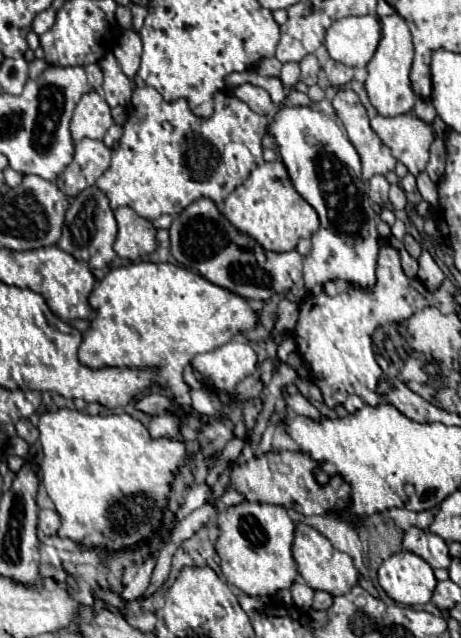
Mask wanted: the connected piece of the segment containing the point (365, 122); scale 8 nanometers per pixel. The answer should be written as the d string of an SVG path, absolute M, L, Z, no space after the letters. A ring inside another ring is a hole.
M342 88L336 92L332 106L342 120L350 142L354 142L354 146L358 146L358 152L362 154L364 180L370 180L374 174L388 174L390 170L394 170L396 160L390 154L390 148L372 130L370 118L358 94Z

